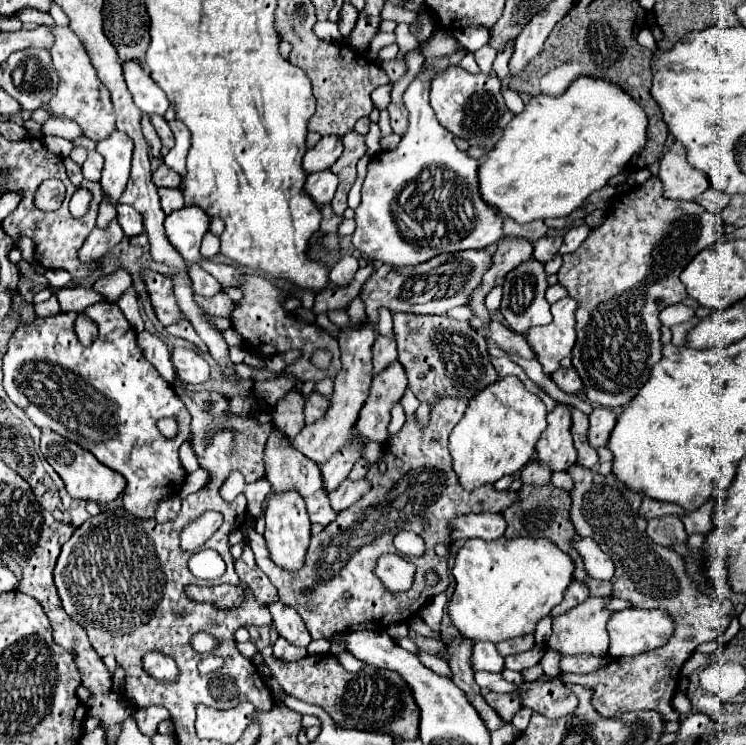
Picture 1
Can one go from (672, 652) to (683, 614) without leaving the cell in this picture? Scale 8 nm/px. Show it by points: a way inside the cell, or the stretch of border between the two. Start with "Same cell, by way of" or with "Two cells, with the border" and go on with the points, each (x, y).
Same cell, by way of (682, 633)

